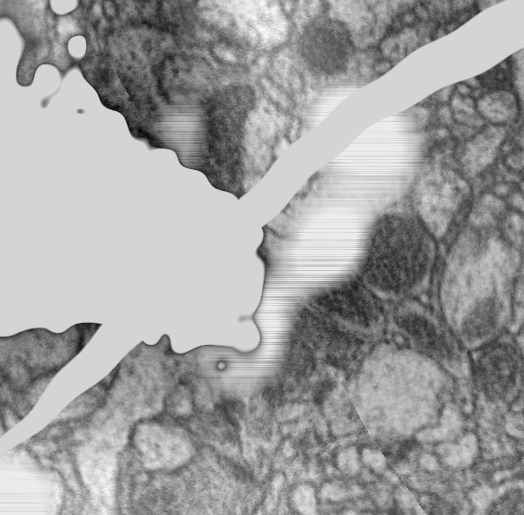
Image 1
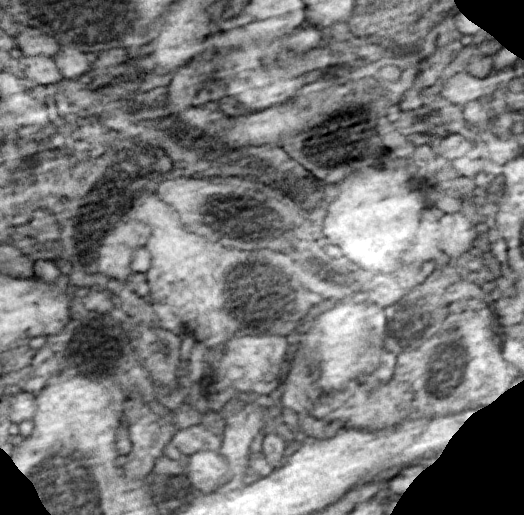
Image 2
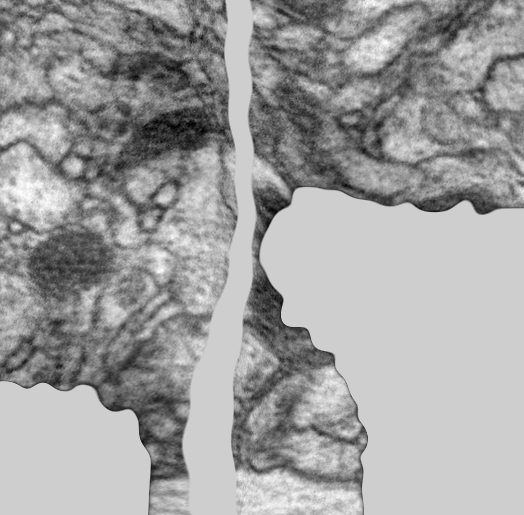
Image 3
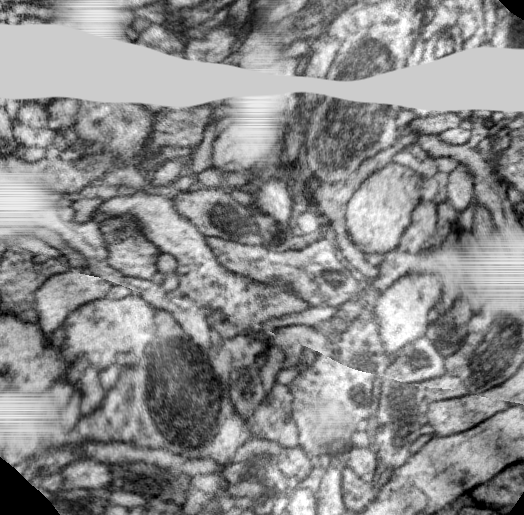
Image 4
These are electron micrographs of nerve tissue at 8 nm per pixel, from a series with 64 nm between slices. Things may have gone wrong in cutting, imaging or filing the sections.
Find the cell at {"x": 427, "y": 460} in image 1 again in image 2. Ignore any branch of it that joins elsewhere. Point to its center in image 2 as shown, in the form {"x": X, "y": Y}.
{"x": 448, "y": 204}

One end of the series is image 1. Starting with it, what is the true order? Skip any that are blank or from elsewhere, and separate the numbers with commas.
1, 2, 3, 4

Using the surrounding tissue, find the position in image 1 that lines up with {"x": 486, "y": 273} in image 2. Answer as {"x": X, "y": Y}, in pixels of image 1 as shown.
{"x": 509, "y": 452}

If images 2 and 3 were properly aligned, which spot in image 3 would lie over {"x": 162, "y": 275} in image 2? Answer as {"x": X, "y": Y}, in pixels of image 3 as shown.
{"x": 178, "y": 220}

